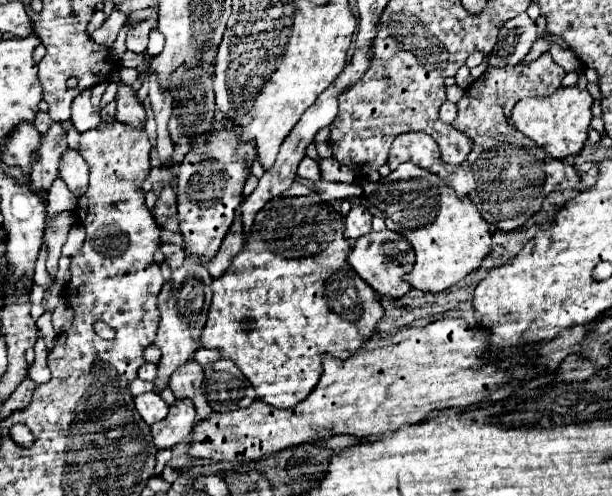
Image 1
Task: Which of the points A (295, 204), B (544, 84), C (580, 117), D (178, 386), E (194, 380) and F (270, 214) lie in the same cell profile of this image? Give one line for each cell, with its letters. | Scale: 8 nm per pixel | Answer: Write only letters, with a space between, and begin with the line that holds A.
A F
B
C
D E

